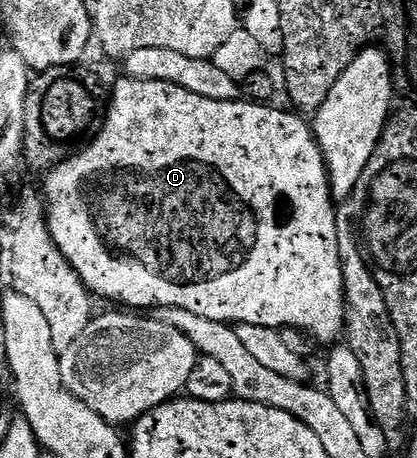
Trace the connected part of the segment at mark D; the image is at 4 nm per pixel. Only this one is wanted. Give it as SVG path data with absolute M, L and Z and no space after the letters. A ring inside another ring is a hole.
M122 76L120 80L111 89L107 112L104 114L105 122L97 134L92 134L93 142L86 149L79 150L74 157L73 154L66 156L64 161L48 170L46 177L49 178L43 186L50 234L90 294L97 299L106 297L109 301L118 301L121 304L118 306L129 311L182 309L192 311L194 315L203 315L203 319L222 321L224 325L258 325L278 331L295 328L314 342L336 342L345 327L343 267L339 263L337 234L339 210L329 186L325 157L317 145L317 138L313 136L310 122L296 112L284 113L281 109L272 109L274 106L269 103L254 103L244 99L203 99L203 95L191 95L191 91L183 91L183 87L175 83L127 76Z

